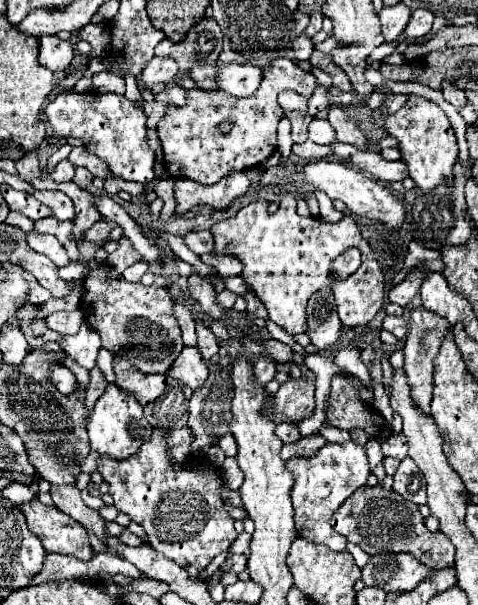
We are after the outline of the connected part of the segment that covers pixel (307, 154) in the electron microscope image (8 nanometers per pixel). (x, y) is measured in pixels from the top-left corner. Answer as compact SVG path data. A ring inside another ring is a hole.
M304 141L304 143L294 143L292 145L292 153L298 155L302 161L316 161L316 159L324 159L330 153L328 145L316 145L314 141Z

